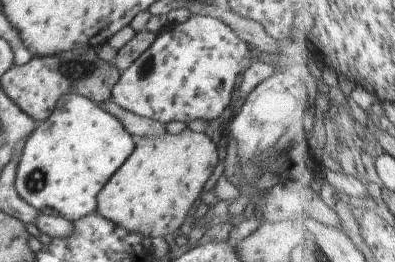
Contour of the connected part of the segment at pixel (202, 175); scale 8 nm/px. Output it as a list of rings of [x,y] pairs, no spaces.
[[[185,128],[177,134],[165,131],[162,136],[134,137],[132,152],[96,194],[95,212],[128,232],[136,232],[142,237],[164,238],[178,230],[184,222],[186,212],[200,195],[204,182],[210,178],[217,162],[216,146],[202,132]]]

